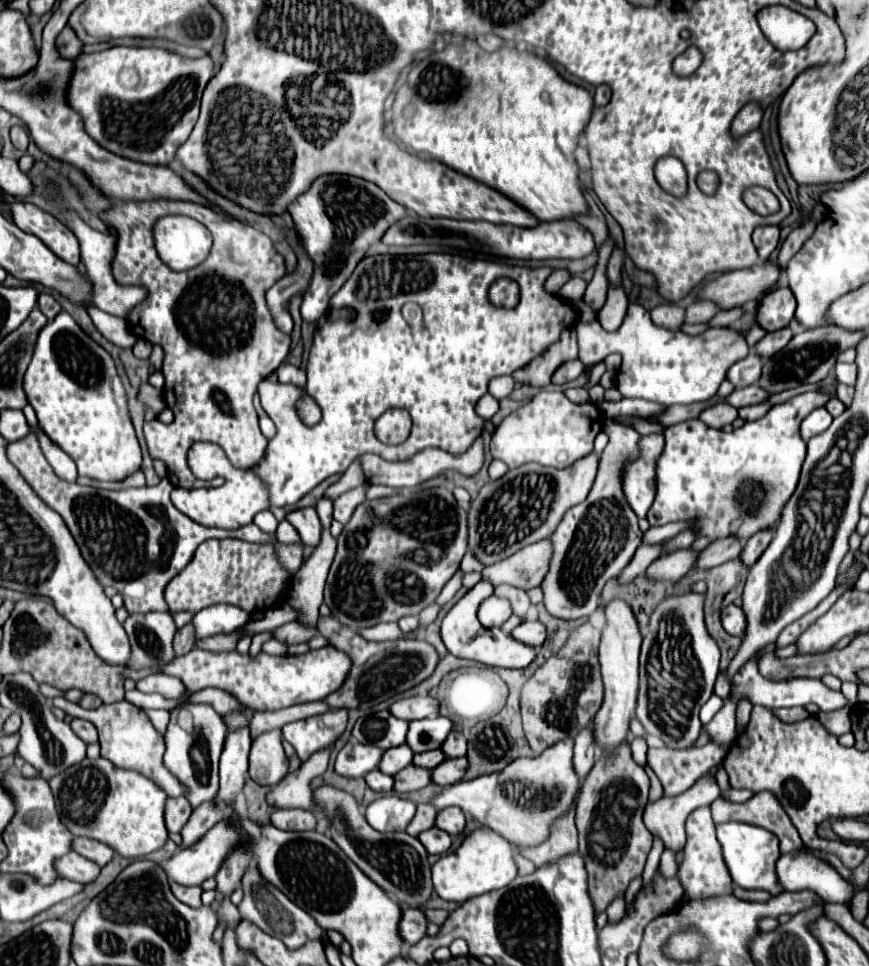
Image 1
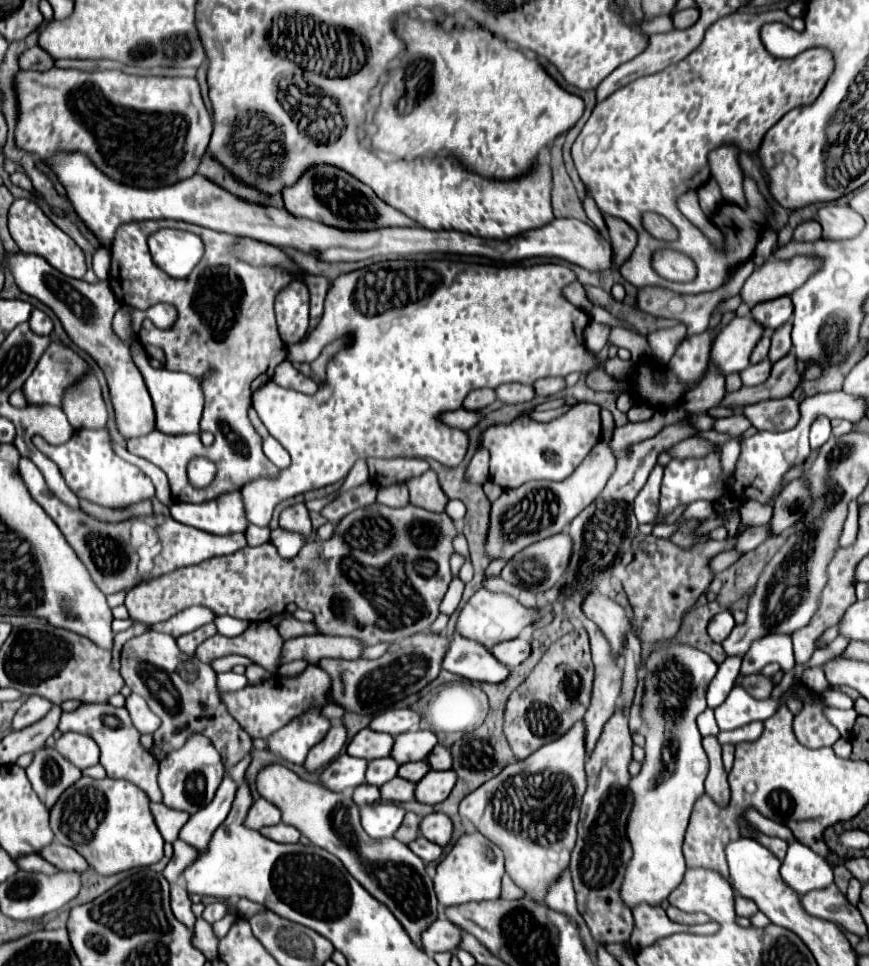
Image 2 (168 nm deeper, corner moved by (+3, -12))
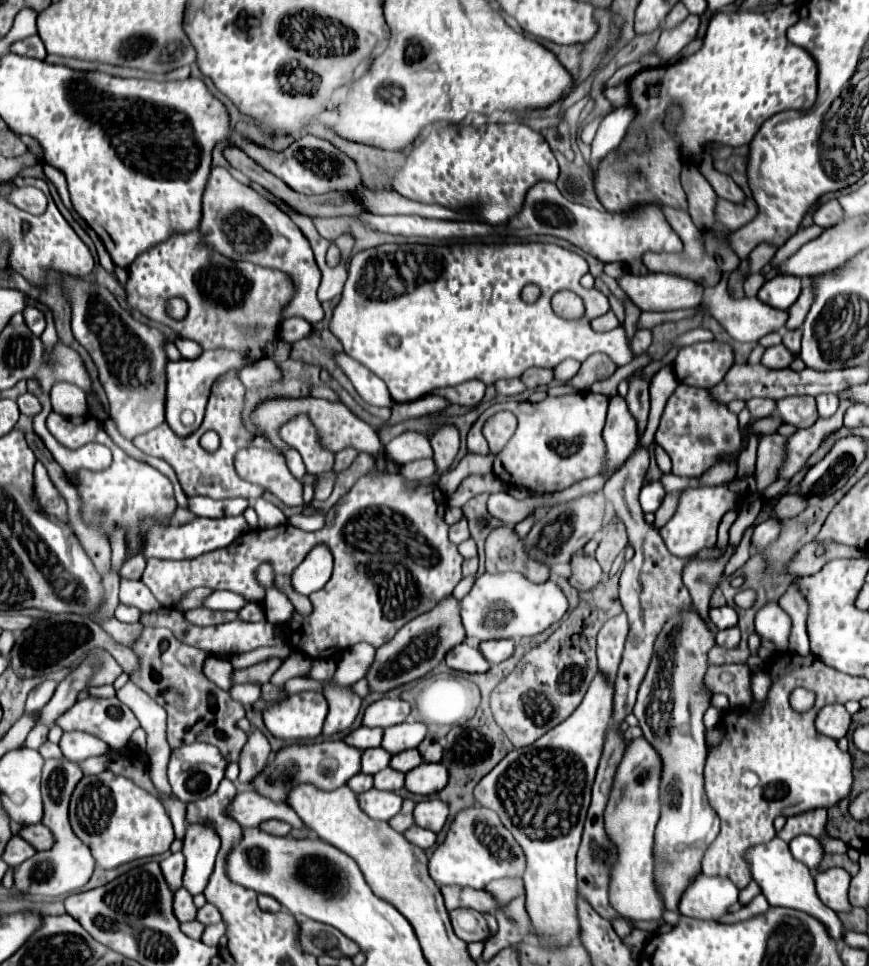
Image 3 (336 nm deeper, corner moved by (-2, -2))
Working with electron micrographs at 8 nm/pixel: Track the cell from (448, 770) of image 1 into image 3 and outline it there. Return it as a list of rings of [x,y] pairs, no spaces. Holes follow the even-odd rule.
[[[422,762],[416,770],[406,772],[406,788],[414,794],[434,794],[440,792],[448,782],[448,770],[444,764]]]

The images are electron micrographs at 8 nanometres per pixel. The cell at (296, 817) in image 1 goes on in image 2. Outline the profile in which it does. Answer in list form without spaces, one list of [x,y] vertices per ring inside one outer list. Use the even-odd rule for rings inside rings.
[[[275,824],[275,826],[267,826],[267,828],[261,828],[259,830],[263,836],[275,840],[275,842],[299,842],[301,838],[301,832],[289,824]]]

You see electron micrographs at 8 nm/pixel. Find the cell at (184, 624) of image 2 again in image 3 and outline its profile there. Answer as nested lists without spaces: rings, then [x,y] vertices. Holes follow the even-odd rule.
[[[214,592],[214,596],[206,598],[206,602],[204,602],[206,608],[232,611],[239,611],[246,604],[248,604],[248,600],[242,594],[236,594],[236,592]]]

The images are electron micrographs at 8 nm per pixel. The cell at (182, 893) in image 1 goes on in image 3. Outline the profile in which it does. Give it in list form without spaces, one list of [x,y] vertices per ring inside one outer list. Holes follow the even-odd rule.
[[[184,888],[174,894],[174,914],[178,922],[190,922],[196,918],[196,906],[192,902],[192,896]]]

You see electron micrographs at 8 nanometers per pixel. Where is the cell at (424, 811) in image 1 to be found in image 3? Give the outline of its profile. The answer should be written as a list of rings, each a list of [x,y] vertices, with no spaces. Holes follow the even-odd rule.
[[[404,800],[402,802],[402,810],[388,820],[388,824],[396,830],[396,832],[406,832],[412,824],[414,824],[414,818],[412,818],[412,810],[414,810],[414,802],[412,800]]]

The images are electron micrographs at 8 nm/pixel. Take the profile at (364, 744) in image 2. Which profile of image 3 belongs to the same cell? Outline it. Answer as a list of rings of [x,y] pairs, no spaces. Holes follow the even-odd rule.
[[[360,726],[356,730],[352,730],[350,734],[344,736],[344,742],[358,748],[358,750],[366,750],[366,748],[374,748],[380,746],[382,742],[382,730],[380,728],[366,728]]]

